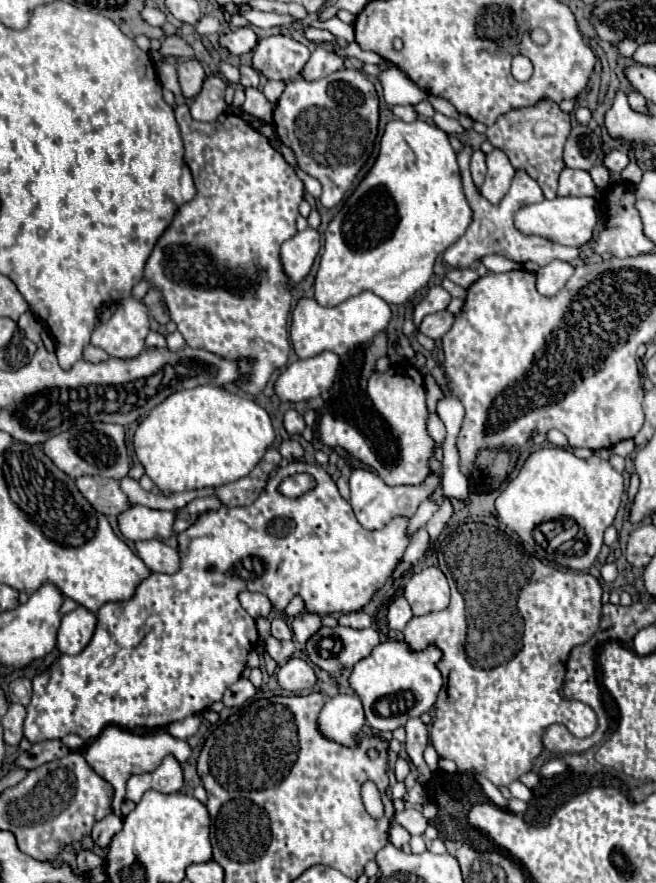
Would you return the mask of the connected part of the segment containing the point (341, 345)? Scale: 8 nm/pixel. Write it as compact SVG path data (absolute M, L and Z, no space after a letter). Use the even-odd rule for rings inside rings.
M362 292L336 308L320 306L314 298L300 298L296 308L292 310L292 326L290 326L290 342L298 358L312 358L322 350L332 350L336 354L344 354L350 348L372 340L378 332L388 328L390 322L388 304L372 292Z

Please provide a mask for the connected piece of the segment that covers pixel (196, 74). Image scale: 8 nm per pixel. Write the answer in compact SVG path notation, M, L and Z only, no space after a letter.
M188 60L178 64L178 80L186 98L194 98L200 92L204 78L206 72L198 60Z

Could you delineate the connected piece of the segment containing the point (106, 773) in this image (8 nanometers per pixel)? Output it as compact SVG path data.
M108 726L98 738L96 742L92 742L86 750L84 750L84 758L90 764L90 768L102 776L106 782L110 782L114 786L114 796L112 801L113 811L122 819L124 815L121 812L121 805L124 802L124 788L126 788L126 780L130 774L142 774L142 772L152 772L160 760L166 754L174 754L178 762L186 762L190 756L190 746L184 740L176 740L172 738L168 732L160 732L160 734L150 734L150 736L136 736L130 732L124 732L118 726Z

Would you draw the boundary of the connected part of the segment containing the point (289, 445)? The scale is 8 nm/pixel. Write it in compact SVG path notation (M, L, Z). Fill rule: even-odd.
M292 438L284 440L284 442L278 446L278 452L280 452L280 454L282 454L282 458L284 458L284 460L288 460L288 462L298 460L298 458L302 458L302 454L304 454L302 446L300 446L296 440L292 440Z

